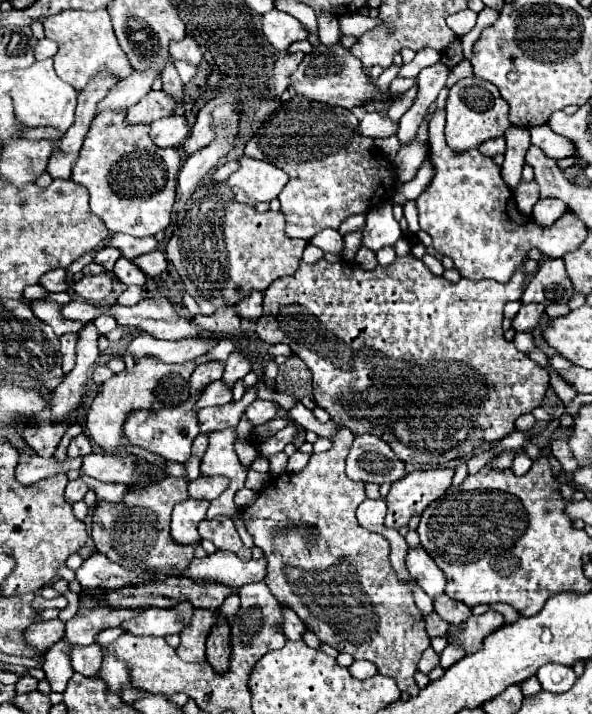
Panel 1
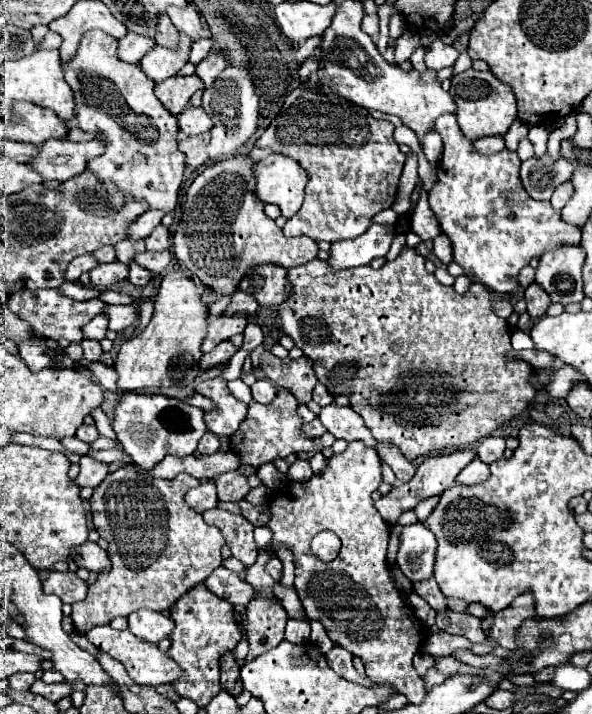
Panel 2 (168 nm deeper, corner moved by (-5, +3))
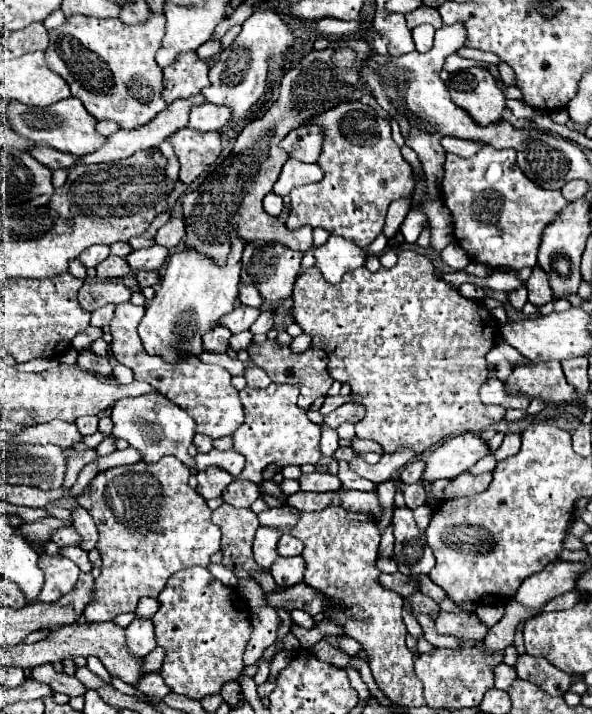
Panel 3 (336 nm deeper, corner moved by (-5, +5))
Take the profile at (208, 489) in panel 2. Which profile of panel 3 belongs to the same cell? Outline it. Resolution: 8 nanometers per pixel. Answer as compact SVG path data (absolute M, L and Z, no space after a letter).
M206 469L204 473L196 473L198 479L198 493L208 501L214 497L220 497L226 485L232 483L232 475L224 473L224 469Z

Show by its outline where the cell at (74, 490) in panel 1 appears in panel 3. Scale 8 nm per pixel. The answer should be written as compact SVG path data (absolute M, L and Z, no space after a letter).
M128 447L124 451L114 451L108 457L98 457L98 465L100 465L100 471L104 471L110 467L118 467L118 465L132 465L132 463L138 463L140 459L142 459L140 453L136 453L136 449L132 449L132 447Z

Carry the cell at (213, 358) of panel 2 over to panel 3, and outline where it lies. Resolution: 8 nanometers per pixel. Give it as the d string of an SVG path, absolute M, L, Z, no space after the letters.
M216 323L208 333L204 333L202 343L204 343L204 349L208 349L212 353L226 353L230 337L232 337L232 333L228 329L224 329L220 323Z

